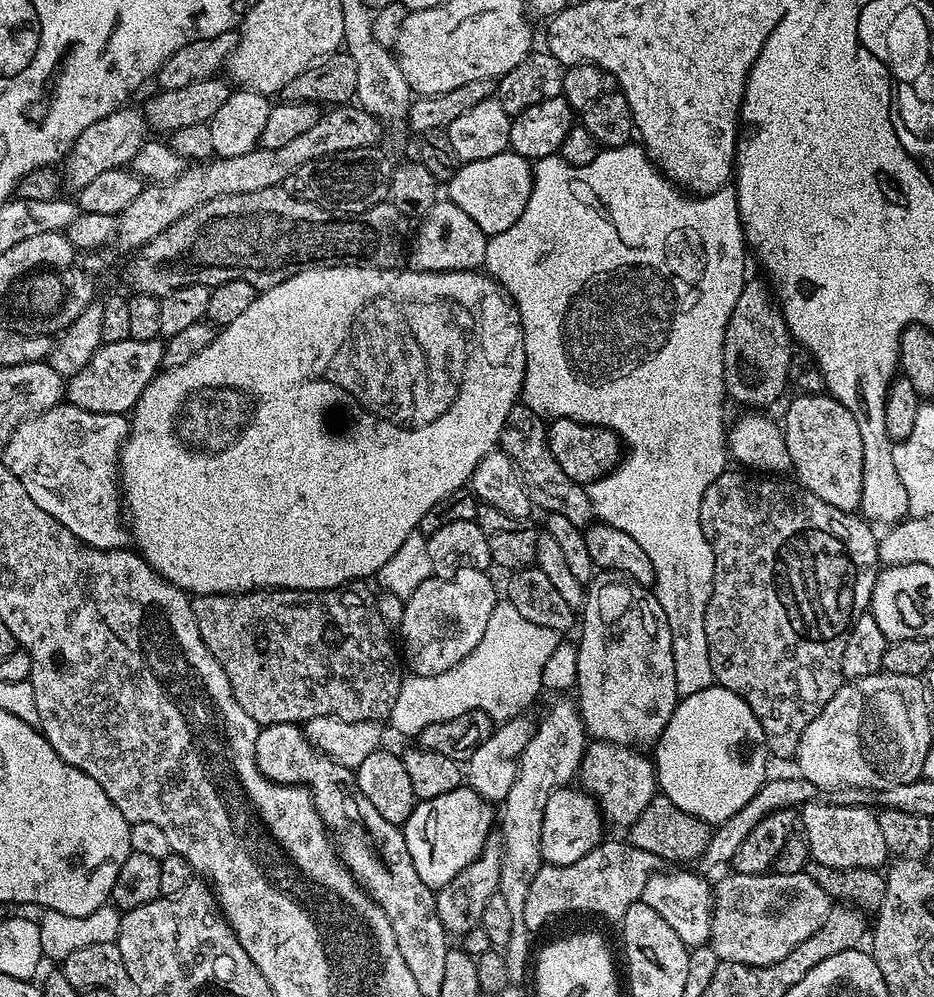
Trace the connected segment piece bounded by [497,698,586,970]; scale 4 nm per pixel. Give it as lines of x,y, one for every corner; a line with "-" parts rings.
568,698
553,699
556,701
545,710
544,717
535,721
530,742
526,742
526,750
522,750
514,786
510,786
510,794
506,794
502,801
501,808
504,809
501,812
499,809
498,812
498,834
503,846
503,858
499,868
497,893
506,901
512,918
509,940
504,947
505,967
510,970
524,967
532,954
532,933
526,926
524,912
529,886
544,865
541,858
542,814
546,814
546,798
550,798
554,790
573,783
580,771
586,747
586,733
580,710
571,699
564,699

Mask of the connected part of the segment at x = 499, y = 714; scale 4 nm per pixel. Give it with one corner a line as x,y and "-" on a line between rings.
507,600
499,601
490,614
490,622
486,622
486,631
482,633
482,642
470,650
470,654
458,666
433,676
408,674
401,679
398,698
394,698
394,710
390,717
390,725
396,732
404,736
419,737
426,726
434,726
434,722
446,722
446,718
458,718
458,714
466,714
466,710
482,710
493,722
512,720
515,716
523,716
529,710
534,698
541,693
542,670
554,654
554,650
562,643
561,633
549,627
538,626
529,619
522,618
514,606

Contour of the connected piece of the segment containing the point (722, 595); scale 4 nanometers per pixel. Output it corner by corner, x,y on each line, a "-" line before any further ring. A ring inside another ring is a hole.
725,470
721,476
714,478
714,482
710,482
710,486
706,490
706,494
702,494
702,506
700,507
700,525
704,531
704,536
710,542
710,550
714,550
714,562
716,563
716,573
714,574
714,582
712,583
712,597
706,606
706,614
704,615
704,625
706,626
706,642
708,643
708,657
710,658
710,666
712,667
712,679
717,685
724,687
726,690
732,690
734,694
745,700
747,706
753,710
754,714
760,719
762,730
765,731
766,746
769,753
773,757
776,756
780,760
791,761
795,757
798,750
798,742
802,738
802,730
806,730
806,726
810,726
810,722
814,722
814,718
818,718
818,714
822,714
822,710
826,706
826,702
830,702
830,698
834,698
834,694
844,683
846,677
842,670
842,650
846,650
846,638
848,632
852,629
852,621
854,617
865,611
872,603
872,591
876,585
876,577
878,575
878,536
872,533
873,525
868,520
861,518
859,515
851,512
843,512
834,506
830,506
830,502
822,502
822,498
818,498
814,494
810,494
810,490
801,488
799,483
783,484
780,478
765,478
760,474
749,474
744,470
736,470
740,472
732,472
733,470

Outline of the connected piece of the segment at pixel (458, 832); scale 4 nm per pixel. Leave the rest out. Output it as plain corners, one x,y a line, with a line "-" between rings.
462,784
437,798
417,801
410,818
402,826
406,850
414,861
418,878
433,890
439,890
460,870
478,858
484,844
494,832
494,808
489,801
481,799
468,785

